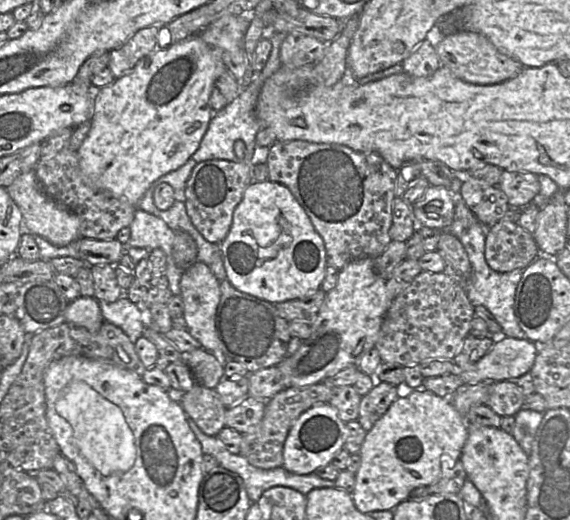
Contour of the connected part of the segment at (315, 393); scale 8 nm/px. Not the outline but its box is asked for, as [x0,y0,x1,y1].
[240,382,338,470]

